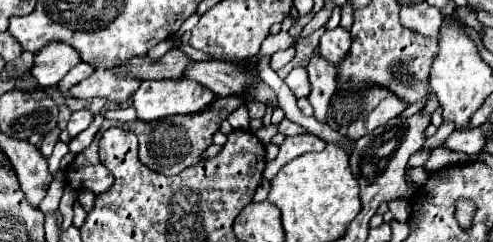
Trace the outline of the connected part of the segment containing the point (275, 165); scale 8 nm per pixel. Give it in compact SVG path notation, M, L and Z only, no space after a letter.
M295 135L295 137L285 137L285 141L281 143L281 147L279 147L279 155L273 159L273 161L269 161L267 163L267 169L265 169L265 179L267 181L271 181L277 173L279 173L279 169L285 165L285 163L289 163L289 161L293 161L295 157L301 157L301 155L305 155L305 153L311 153L311 151L323 151L325 149L325 141L323 139L319 139L317 135Z

